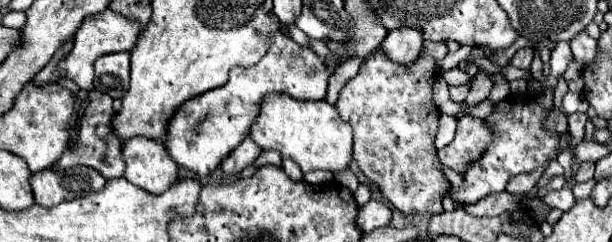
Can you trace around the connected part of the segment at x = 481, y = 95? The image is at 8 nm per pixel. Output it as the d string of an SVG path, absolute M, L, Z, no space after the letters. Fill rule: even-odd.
M481 70L477 76L471 78L471 92L469 92L469 96L465 98L465 102L471 104L471 106L483 102L483 100L489 96L491 86L493 86L493 82L491 82L491 74L485 72L485 70Z

